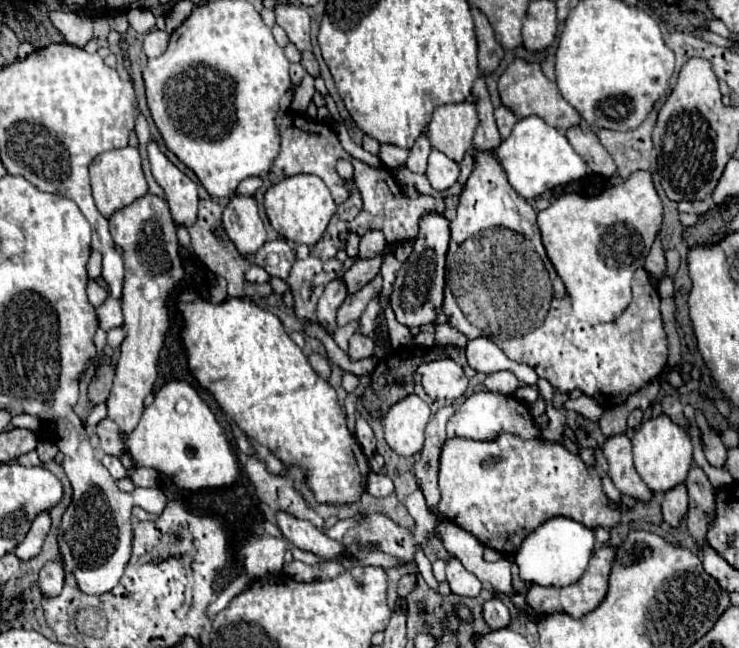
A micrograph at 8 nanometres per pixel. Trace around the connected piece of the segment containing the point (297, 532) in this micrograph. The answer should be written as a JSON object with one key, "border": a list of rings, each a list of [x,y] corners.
{"border":[[[277,511],[275,513],[277,527],[281,533],[299,549],[303,551],[313,551],[321,555],[323,559],[341,559],[345,555],[345,547],[339,541],[329,539],[323,531],[319,531],[311,521],[297,519],[287,511]]]}

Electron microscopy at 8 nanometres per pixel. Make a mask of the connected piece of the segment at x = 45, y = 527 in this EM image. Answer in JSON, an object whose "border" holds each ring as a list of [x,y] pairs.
{"border":[[[41,513],[41,515],[33,521],[27,537],[13,549],[15,557],[17,557],[19,561],[29,561],[29,559],[37,557],[39,551],[41,551],[43,539],[45,539],[45,535],[49,533],[49,527],[51,527],[49,513]]]}

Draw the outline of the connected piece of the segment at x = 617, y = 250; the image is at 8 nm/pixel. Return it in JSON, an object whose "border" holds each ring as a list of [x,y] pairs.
{"border":[[[635,171],[629,179],[607,187],[595,197],[567,193],[539,211],[537,225],[543,245],[581,319],[605,323],[625,311],[631,301],[631,277],[637,267],[643,267],[661,221],[663,203],[655,191],[651,171]]]}

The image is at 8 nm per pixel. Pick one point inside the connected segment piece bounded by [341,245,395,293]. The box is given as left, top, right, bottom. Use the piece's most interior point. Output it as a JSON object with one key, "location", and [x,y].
{"location":[363,270]}

